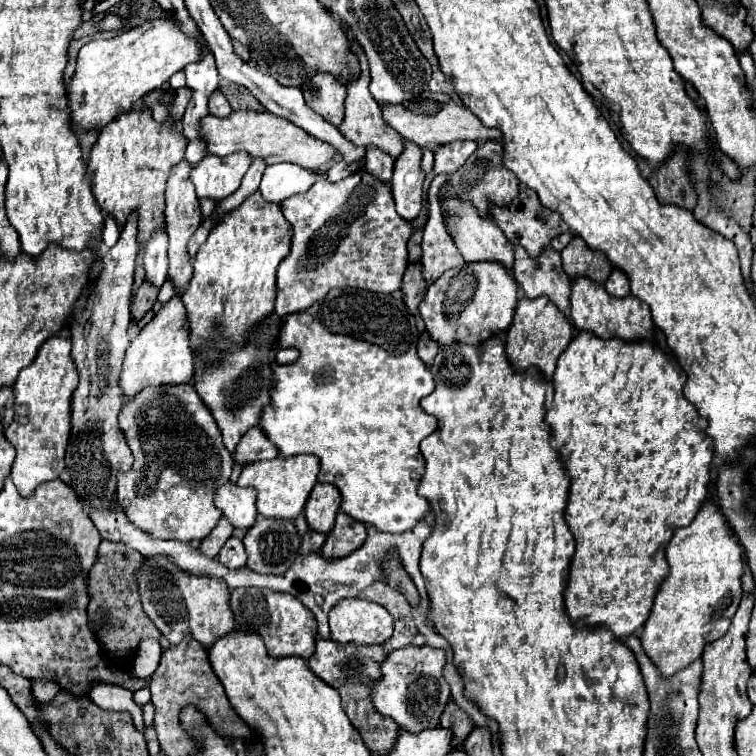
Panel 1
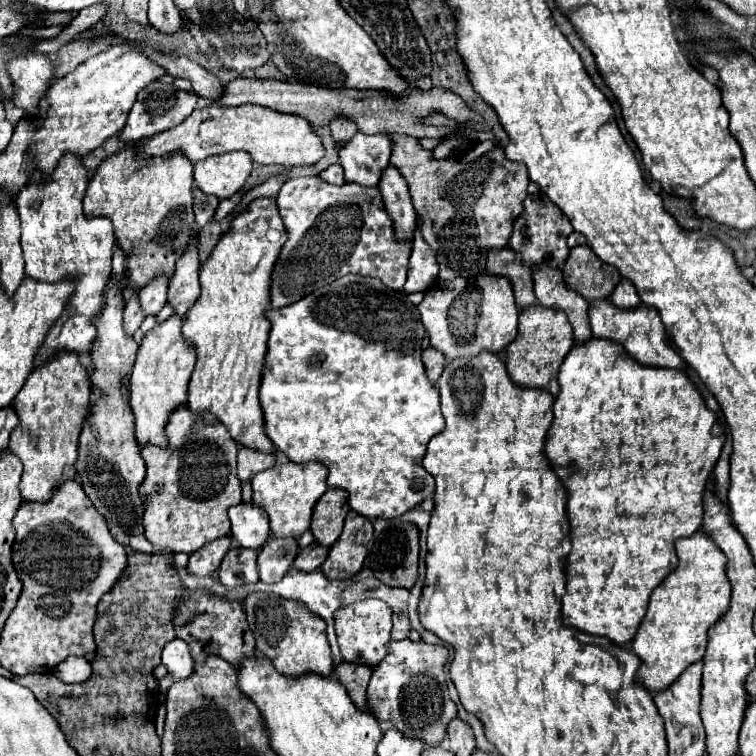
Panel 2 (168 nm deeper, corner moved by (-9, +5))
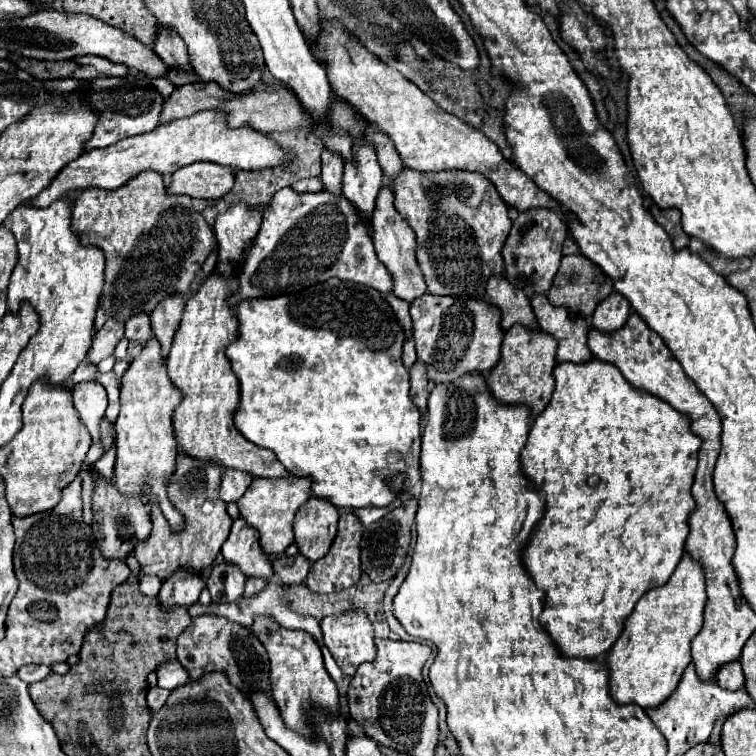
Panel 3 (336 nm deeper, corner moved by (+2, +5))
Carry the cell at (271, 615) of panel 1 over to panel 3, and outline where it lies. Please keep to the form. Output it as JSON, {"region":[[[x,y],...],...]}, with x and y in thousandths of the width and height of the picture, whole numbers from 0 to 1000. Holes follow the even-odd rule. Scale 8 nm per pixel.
{"region":[[[339,815],[339,823],[333,825],[333,836],[339,844],[344,844],[347,854],[354,860],[360,921],[370,934],[373,952],[386,966],[407,971],[407,960],[402,958],[402,950],[405,950],[402,944],[407,944],[410,931],[447,942],[444,905],[429,886],[426,862],[413,841],[407,841],[397,833],[376,833],[373,828],[365,828],[365,823],[360,823],[360,817],[352,817],[352,815]]]}

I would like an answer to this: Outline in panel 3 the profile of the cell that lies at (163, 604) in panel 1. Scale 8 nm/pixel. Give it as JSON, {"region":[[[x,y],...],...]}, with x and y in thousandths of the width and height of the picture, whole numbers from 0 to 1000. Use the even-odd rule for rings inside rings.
{"region":[[[270,812],[254,817],[249,833],[235,844],[235,873],[249,886],[251,897],[265,897],[272,889],[294,886],[302,892],[304,902],[317,910],[328,921],[333,915],[352,915],[357,918],[357,884],[354,868],[349,854],[336,844],[336,839],[325,828],[312,828],[312,823],[302,817],[291,817],[286,812]]]}

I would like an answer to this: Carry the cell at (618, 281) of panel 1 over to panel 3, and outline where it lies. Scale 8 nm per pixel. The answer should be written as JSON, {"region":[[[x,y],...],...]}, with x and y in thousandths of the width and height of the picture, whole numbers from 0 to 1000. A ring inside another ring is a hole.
{"region":[[[810,386],[799,399],[794,399],[794,405],[788,407],[786,418],[783,418],[783,431],[794,434],[794,437],[817,437],[825,431],[828,421],[833,418],[833,399],[817,389]]]}

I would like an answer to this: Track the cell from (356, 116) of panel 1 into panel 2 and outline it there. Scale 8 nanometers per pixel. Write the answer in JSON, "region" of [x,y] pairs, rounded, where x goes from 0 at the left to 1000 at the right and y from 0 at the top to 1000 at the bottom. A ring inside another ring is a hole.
{"region":[[[517,177],[517,183],[522,183],[522,198],[517,204],[517,217],[530,228],[530,233],[541,243],[546,275],[552,278],[552,286],[557,291],[560,317],[570,325],[581,347],[581,368],[594,373],[604,365],[631,368],[642,362],[644,333],[649,328],[671,325],[676,307],[679,307],[679,294],[692,280],[692,265],[697,262],[697,246],[700,246],[697,222],[692,217],[671,212],[663,196],[642,201],[639,206],[634,206],[626,214],[612,214],[604,209],[586,212],[586,214],[570,214],[570,201],[560,198],[549,183],[536,180],[536,177],[525,177],[525,180]]]}

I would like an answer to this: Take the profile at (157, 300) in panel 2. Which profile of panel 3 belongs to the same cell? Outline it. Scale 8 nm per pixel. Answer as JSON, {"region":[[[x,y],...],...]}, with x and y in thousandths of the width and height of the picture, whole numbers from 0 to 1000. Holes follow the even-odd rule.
{"region":[[[177,415],[167,426],[167,447],[190,458],[204,444],[198,434],[198,415]]]}

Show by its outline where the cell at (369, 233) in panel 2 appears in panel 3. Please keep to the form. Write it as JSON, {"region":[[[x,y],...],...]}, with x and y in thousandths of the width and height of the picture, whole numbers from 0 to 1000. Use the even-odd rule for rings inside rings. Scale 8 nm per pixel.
{"region":[[[378,246],[349,272],[344,307],[328,328],[323,354],[317,354],[317,384],[304,399],[312,405],[328,394],[362,394],[423,376],[439,365],[484,376],[500,386],[519,386],[521,378],[519,362],[495,333],[487,294],[476,288],[466,267],[452,257],[444,262],[444,257],[434,257],[431,251],[397,257]]]}

